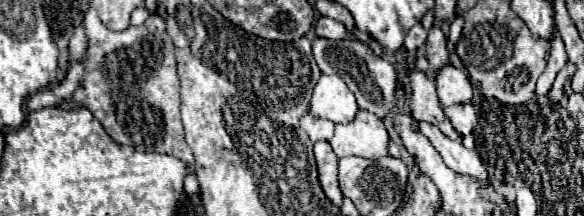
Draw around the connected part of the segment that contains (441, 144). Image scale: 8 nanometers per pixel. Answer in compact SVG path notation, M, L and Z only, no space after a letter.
M419 122L419 130L431 140L431 144L435 146L435 150L441 154L443 162L457 174L465 174L475 178L481 186L491 184L491 176L487 172L487 168L483 166L481 158L477 152L467 150L461 142L449 140L447 136L443 136L443 132L439 132L439 128L427 124L427 122Z

